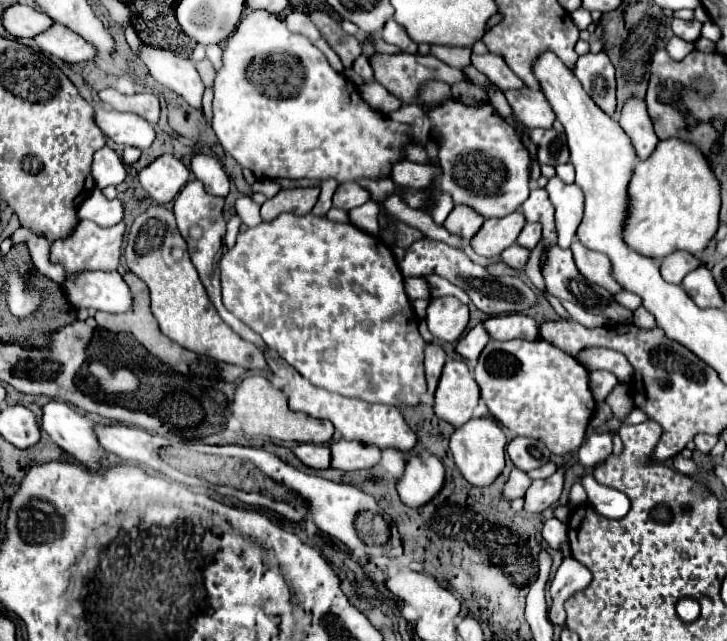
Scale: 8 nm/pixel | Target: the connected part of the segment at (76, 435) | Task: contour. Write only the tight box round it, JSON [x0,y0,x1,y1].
[42,401,100,469]

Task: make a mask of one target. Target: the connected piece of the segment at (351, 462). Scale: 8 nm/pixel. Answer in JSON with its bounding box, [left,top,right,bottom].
[330,439,382,471]

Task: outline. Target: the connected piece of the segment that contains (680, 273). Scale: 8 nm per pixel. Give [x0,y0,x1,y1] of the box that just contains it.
[658,253,700,285]

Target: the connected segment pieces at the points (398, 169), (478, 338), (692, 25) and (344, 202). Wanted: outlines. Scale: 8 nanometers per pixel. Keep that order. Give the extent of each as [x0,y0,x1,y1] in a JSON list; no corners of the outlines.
[[390,161,440,189],[456,325,490,363],[672,19,700,41],[334,183,370,209]]

